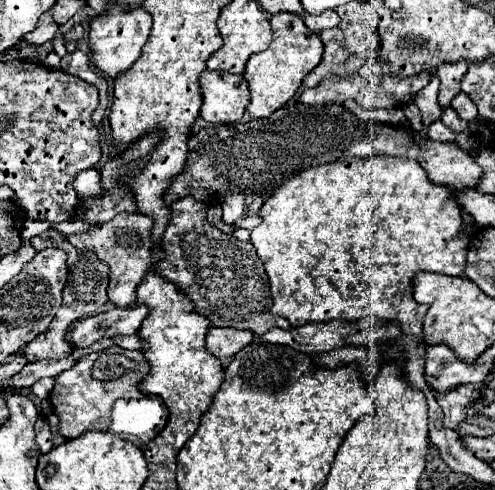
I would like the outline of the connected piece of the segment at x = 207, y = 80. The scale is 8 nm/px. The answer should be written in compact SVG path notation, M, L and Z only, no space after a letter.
M204 70L200 74L200 92L200 116L210 124L238 122L250 102L248 84L240 74Z

